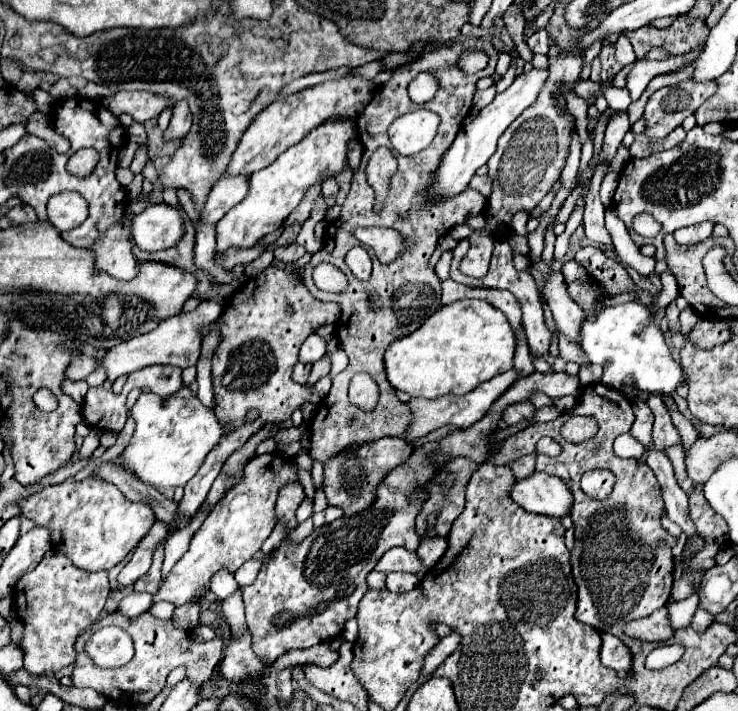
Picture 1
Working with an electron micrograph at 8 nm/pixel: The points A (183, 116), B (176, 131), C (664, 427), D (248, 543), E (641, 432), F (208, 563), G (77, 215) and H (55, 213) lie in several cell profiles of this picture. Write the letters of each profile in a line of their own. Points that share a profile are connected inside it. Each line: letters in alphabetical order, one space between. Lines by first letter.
A B
C
D F
E
G H

